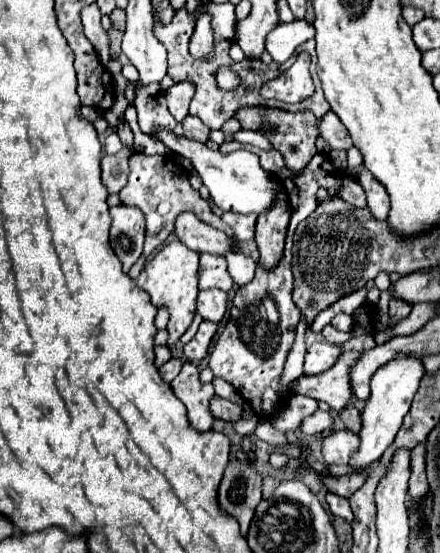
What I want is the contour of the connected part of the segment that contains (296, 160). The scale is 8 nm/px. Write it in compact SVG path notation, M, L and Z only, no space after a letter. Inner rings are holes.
M246 107L246 109L240 109L234 117L242 123L242 129L254 129L266 135L268 141L282 153L288 169L294 173L304 171L306 163L310 163L310 159L318 153L316 147L319 134L318 119L312 115L312 111L290 113L282 109L270 109L270 107Z

